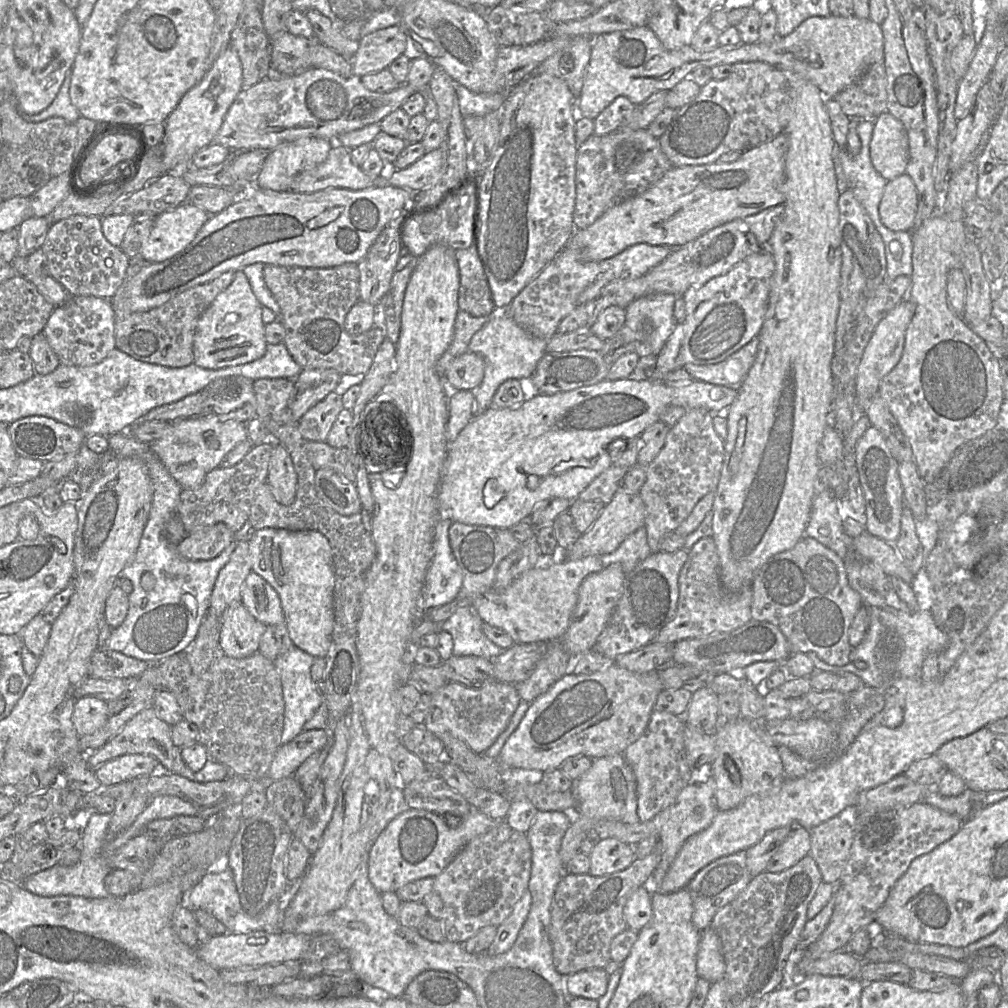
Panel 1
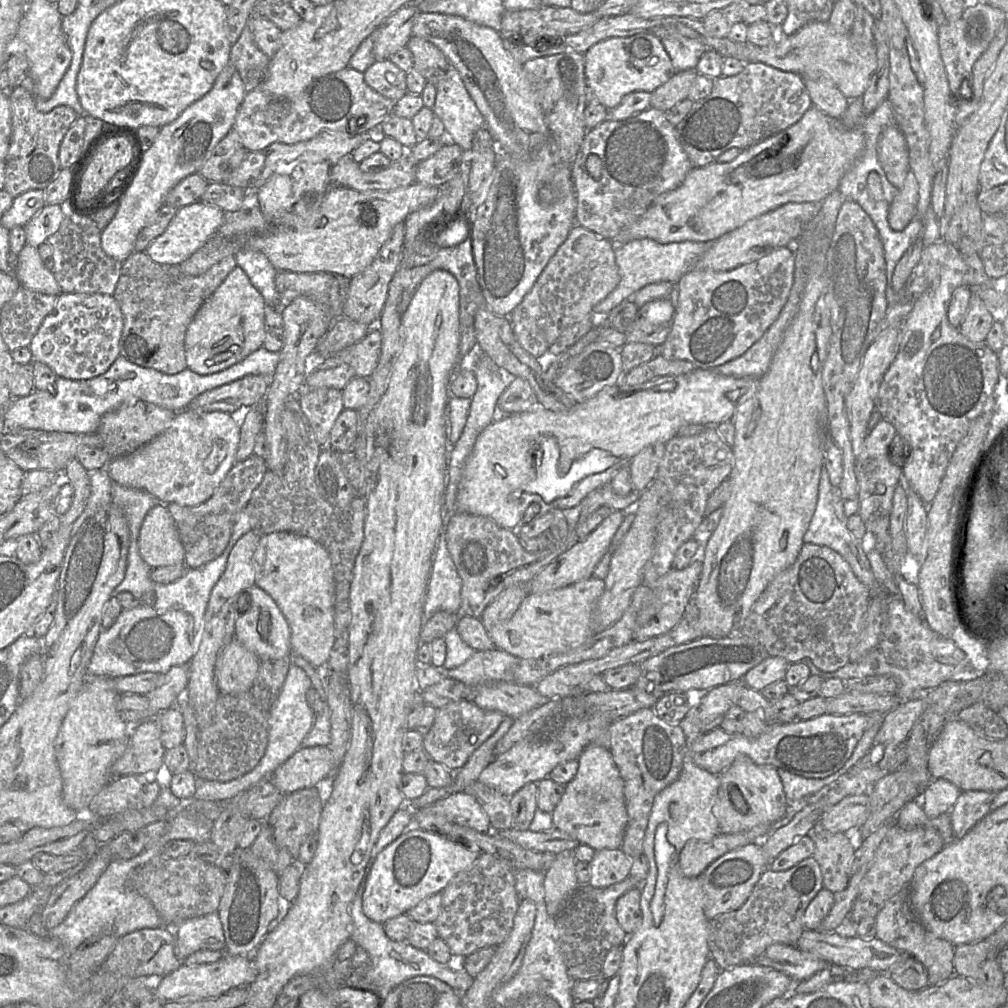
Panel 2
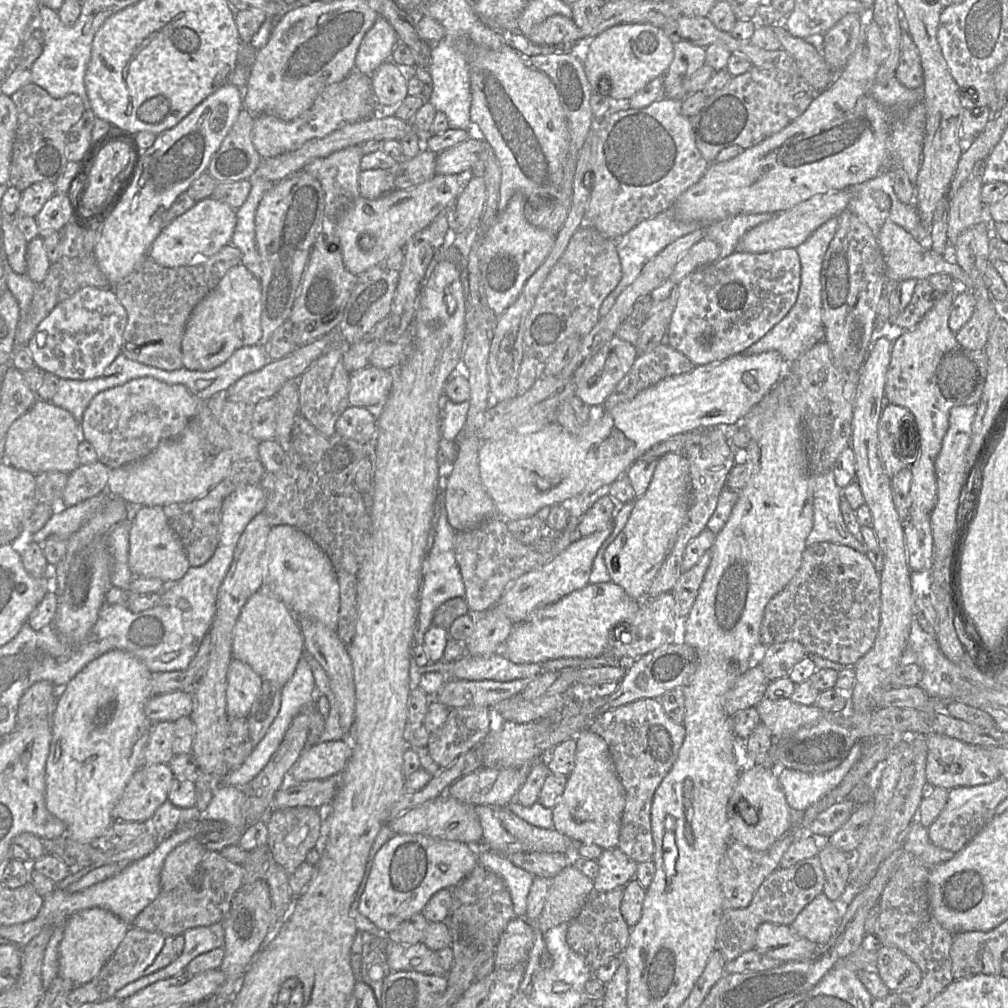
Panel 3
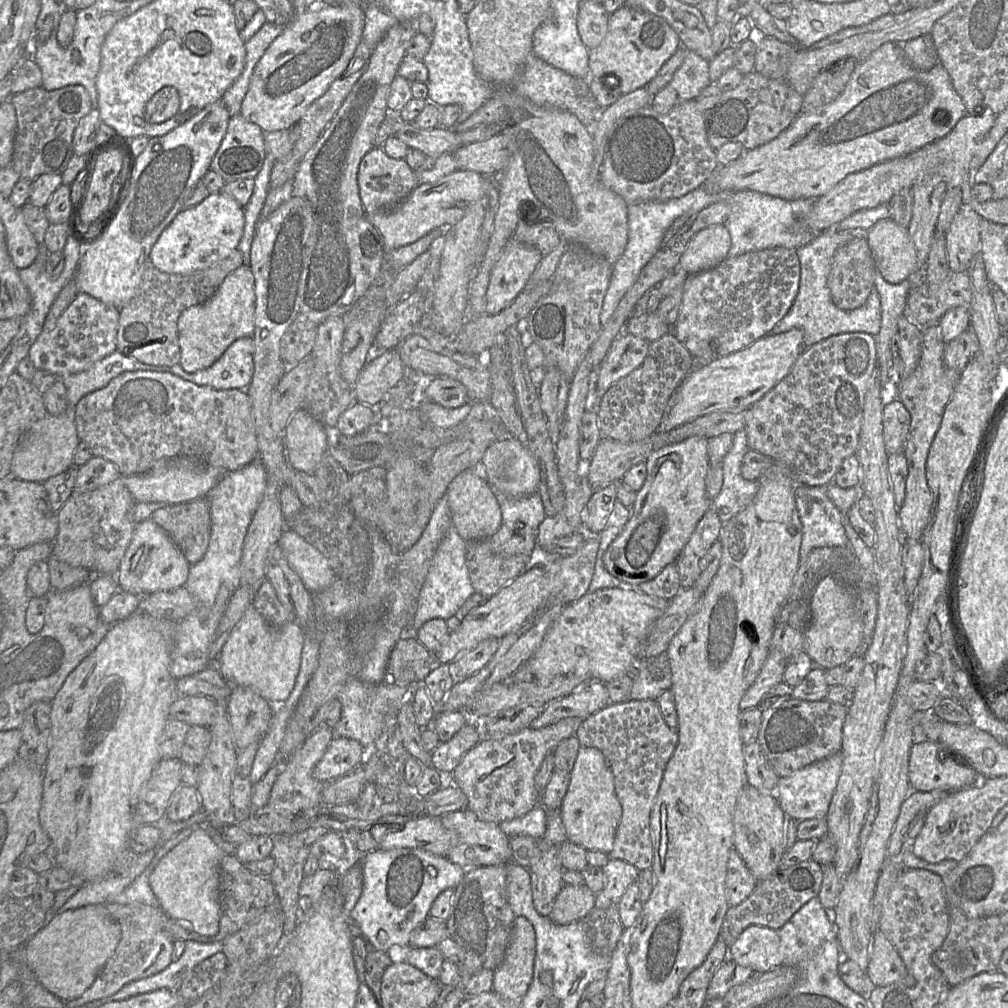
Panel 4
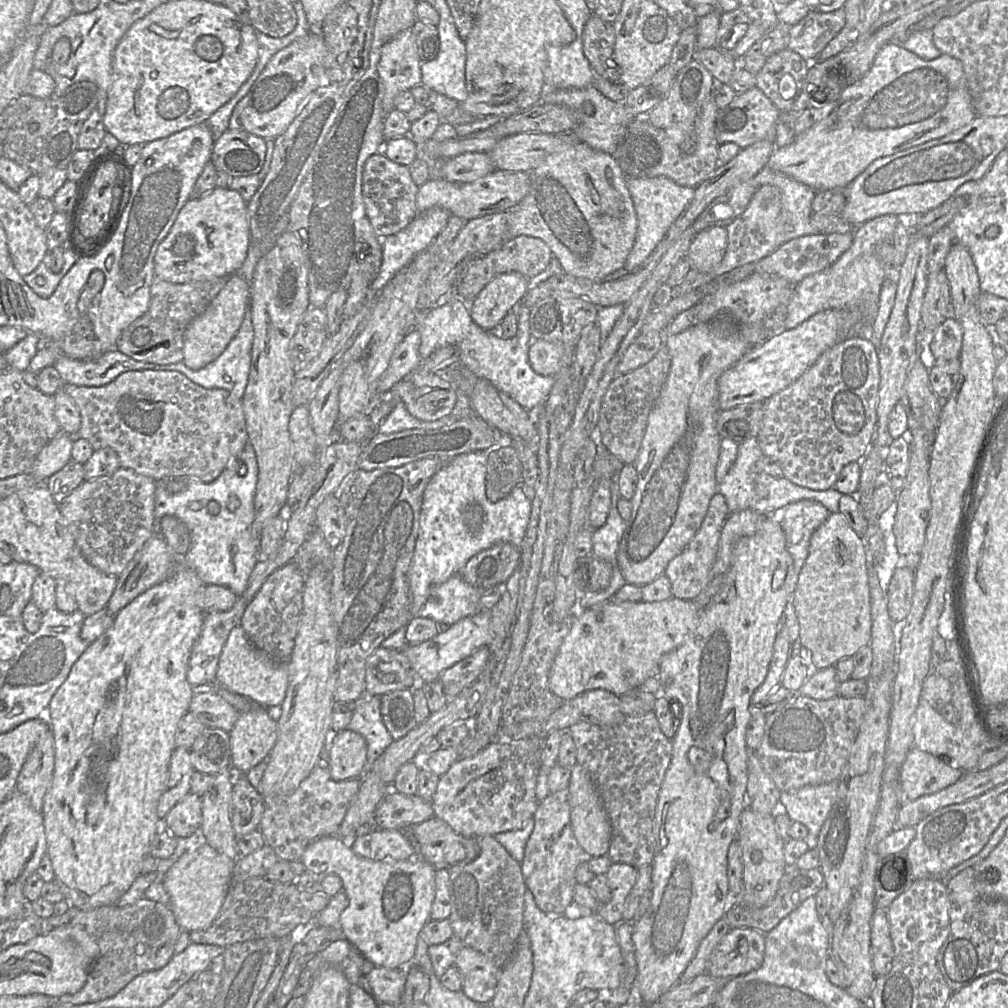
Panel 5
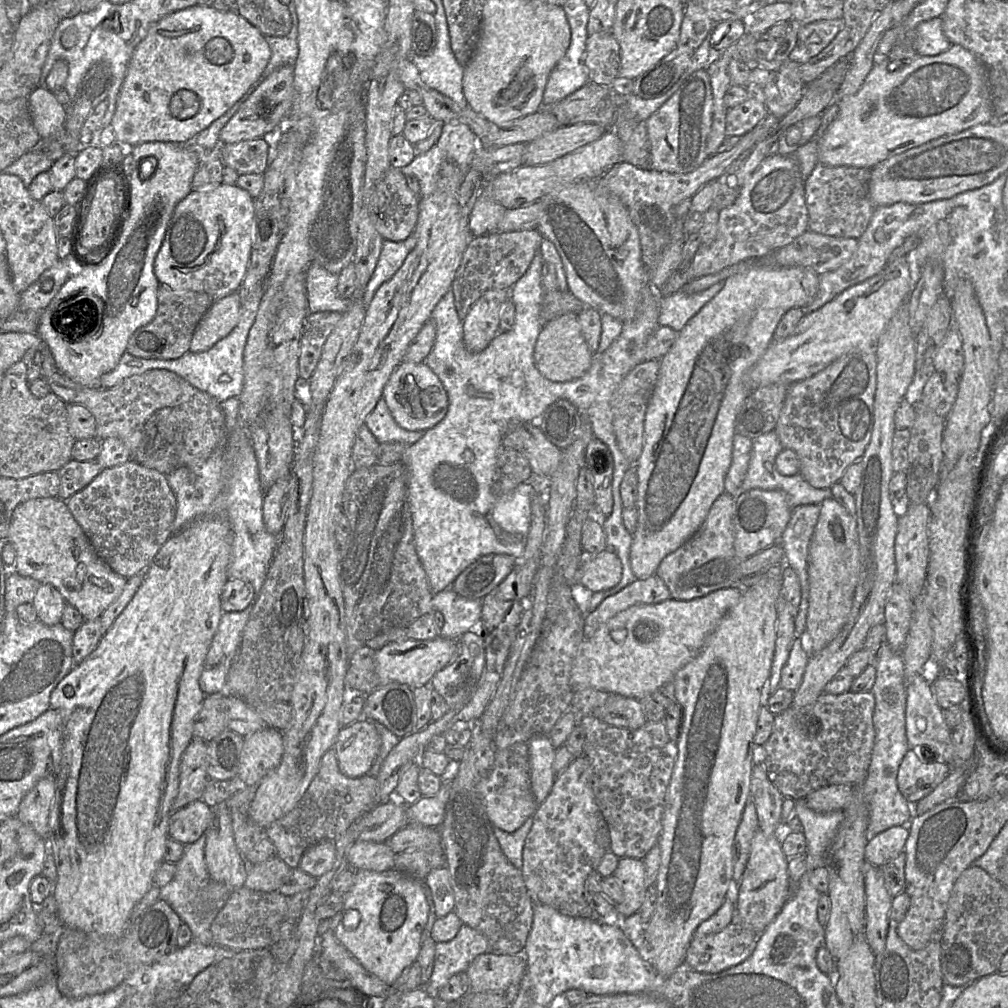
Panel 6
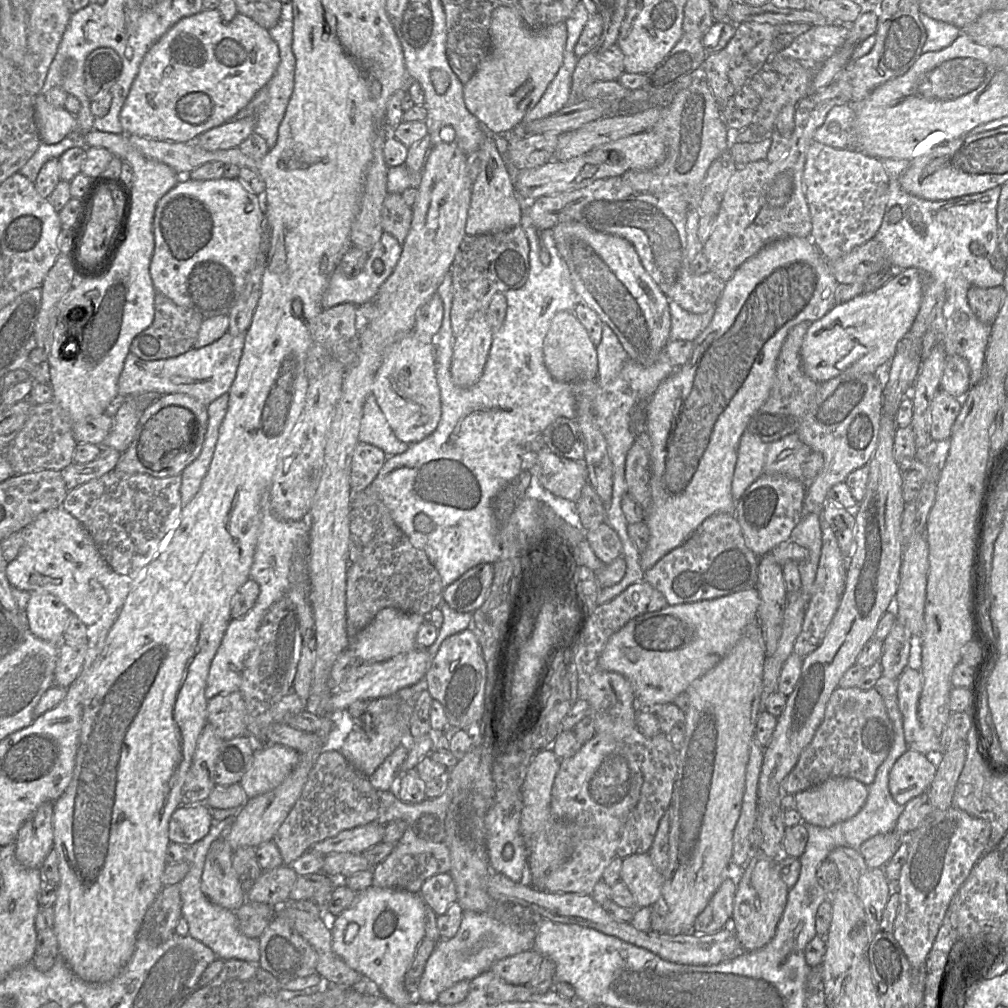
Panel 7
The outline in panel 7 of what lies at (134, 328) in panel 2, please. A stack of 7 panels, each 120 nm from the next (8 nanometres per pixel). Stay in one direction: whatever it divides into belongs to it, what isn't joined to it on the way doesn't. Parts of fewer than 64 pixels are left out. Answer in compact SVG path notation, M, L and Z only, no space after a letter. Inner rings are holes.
M157 291L154 296L154 307L153 323L132 340L130 353L142 360L154 361L174 358L194 348L203 317L192 309L176 305Z

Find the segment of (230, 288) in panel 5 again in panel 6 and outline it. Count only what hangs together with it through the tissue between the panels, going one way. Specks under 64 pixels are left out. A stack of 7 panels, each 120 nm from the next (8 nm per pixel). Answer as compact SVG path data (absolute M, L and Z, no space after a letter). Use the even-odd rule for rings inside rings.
M238 292L212 303L199 321L190 343L190 352L204 352L226 337L240 319L242 305Z

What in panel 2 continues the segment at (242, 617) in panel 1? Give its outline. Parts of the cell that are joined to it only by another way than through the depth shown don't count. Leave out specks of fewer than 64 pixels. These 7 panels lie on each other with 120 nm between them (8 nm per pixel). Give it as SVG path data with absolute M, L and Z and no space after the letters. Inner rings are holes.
M236 639L224 650L217 683L221 693L236 695L249 692L257 676L260 659Z

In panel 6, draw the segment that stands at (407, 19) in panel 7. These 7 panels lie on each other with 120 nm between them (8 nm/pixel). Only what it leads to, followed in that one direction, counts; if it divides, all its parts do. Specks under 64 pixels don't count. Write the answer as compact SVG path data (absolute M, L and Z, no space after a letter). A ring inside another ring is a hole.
M415 10L411 26L411 48L419 56L429 56L437 43L436 22L433 14Z

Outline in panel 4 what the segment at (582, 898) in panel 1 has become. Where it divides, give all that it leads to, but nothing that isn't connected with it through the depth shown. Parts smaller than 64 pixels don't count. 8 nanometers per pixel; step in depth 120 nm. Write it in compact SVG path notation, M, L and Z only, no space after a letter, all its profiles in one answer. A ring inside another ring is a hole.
M618 904L605 909L594 907L584 920L591 947L599 954L611 956L625 930L620 920Z

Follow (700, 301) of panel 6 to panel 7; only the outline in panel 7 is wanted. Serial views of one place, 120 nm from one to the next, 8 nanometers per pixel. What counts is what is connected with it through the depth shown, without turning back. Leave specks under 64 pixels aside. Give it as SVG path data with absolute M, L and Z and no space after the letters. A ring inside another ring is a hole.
M668 298L671 318L670 339L684 339L694 341L709 324L715 306L703 314L690 313L679 304Z

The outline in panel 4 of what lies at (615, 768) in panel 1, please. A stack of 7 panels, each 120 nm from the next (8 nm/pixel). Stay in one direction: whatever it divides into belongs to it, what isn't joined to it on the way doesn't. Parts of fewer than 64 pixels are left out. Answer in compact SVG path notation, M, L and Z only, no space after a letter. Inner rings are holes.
M580 746L570 782L559 809L567 840L584 849L607 854L613 848L622 808L615 794L613 774L603 753L594 747Z

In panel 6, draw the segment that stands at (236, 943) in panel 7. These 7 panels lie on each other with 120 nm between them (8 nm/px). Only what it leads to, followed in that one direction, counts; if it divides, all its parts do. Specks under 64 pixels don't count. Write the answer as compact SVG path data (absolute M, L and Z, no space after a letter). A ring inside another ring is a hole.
M205 833L194 843L184 845L184 853L176 863L176 872L173 879L160 888L160 900L166 901L179 915L183 923L186 923L191 932L192 939L204 945L215 945L211 924L219 910L212 906L210 900L206 900L206 886L210 883L210 876L205 861Z

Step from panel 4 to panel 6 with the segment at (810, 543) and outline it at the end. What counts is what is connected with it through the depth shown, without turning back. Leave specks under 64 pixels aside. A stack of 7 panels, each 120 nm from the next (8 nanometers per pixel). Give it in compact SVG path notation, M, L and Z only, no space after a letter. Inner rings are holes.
M820 504L794 507L789 523L779 541L785 551L786 565L793 568L800 581L801 601L795 615L797 636L806 631L809 608L808 555L820 510Z

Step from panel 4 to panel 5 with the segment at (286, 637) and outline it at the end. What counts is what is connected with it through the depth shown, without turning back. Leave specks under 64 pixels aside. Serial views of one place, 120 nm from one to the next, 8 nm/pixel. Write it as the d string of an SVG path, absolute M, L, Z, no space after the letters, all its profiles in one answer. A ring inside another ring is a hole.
M235 626L222 649L216 682L231 692L252 699L261 707L279 707L288 686L287 663L277 663L249 641L243 627Z

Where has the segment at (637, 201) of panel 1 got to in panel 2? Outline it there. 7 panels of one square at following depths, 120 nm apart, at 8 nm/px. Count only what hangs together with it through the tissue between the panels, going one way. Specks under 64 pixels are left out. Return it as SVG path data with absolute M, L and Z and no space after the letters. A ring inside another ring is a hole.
M812 105L793 125L743 149L732 161L715 161L692 168L679 186L658 196L639 219L615 237L613 244L621 245L641 238L650 238L660 243L714 241L786 203L821 203L838 189L841 178L860 157L864 147L865 137L861 130L846 128L840 120Z

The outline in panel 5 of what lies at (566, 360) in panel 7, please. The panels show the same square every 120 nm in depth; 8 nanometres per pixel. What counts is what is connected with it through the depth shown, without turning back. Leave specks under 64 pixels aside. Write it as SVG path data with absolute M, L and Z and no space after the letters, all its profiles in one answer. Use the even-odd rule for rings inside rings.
M531 340L528 359L532 369L543 376L555 376L561 367L562 347L556 342Z

